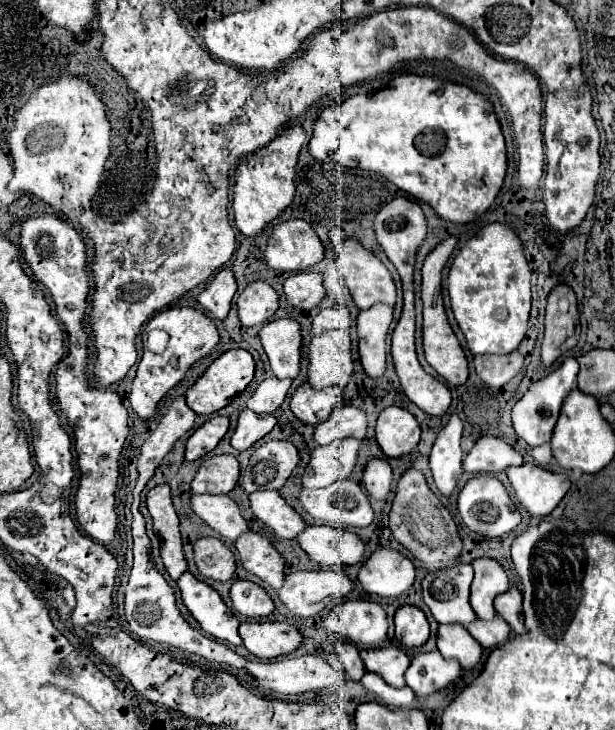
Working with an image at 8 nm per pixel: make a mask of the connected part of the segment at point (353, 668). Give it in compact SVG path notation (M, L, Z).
M336 641L334 651L336 651L338 659L344 665L344 675L348 679L360 681L362 675L366 673L366 669L364 669L364 663L362 663L362 659L358 655L358 647L354 647L354 643L350 643L350 641Z

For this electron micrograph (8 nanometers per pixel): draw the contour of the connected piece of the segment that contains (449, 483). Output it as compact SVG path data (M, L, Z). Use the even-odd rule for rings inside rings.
M452 413L450 421L438 433L430 453L430 469L434 475L434 483L446 497L454 491L462 475L460 437L462 437L462 421L456 413Z

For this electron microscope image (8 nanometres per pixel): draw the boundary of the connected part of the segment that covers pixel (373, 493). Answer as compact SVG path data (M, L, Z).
M370 459L364 467L362 483L370 497L386 499L392 485L392 469L386 459Z

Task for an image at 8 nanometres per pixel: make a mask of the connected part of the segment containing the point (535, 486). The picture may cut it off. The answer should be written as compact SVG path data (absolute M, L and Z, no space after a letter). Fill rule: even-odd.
M536 463L510 467L506 473L518 503L522 503L532 517L546 517L570 489L566 473L550 473Z

